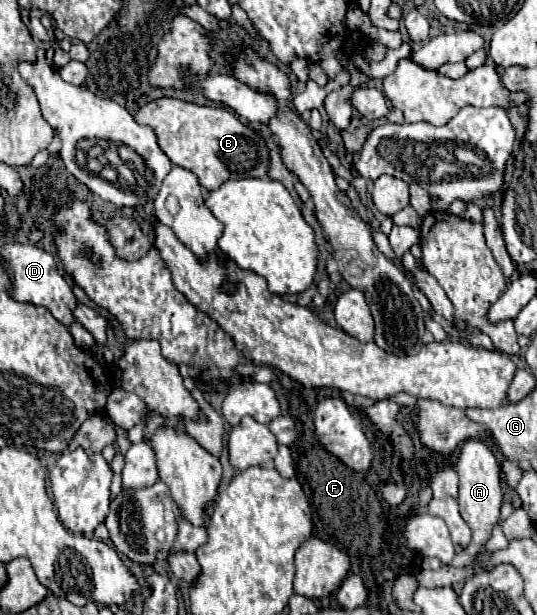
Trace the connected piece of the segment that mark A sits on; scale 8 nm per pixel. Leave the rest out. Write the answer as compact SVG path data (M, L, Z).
M467 440L457 456L455 470L459 474L459 506L461 506L461 516L473 530L473 538L467 548L463 548L455 558L453 564L455 568L465 568L477 564L477 556L483 552L487 540L491 538L493 528L501 522L501 504L503 504L503 492L501 492L501 482L499 482L499 464L491 452L491 448L481 442L481 440Z

